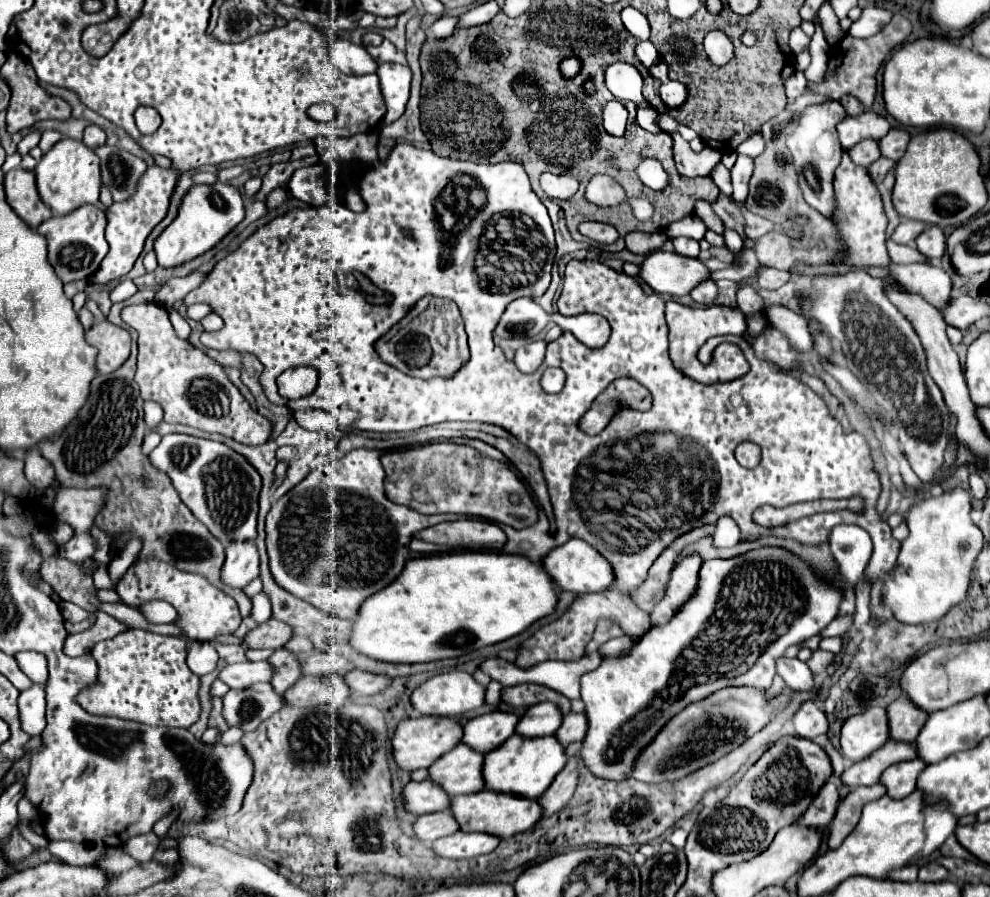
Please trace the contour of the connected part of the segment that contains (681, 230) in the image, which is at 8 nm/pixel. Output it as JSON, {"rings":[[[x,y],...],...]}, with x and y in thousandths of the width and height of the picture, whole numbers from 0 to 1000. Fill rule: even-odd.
{"rings":[[[694,240],[688,246],[682,246],[672,255],[672,262],[678,266],[692,262],[692,264],[700,264],[700,266],[708,269],[712,264],[712,260],[714,260],[714,253],[704,240]]]}

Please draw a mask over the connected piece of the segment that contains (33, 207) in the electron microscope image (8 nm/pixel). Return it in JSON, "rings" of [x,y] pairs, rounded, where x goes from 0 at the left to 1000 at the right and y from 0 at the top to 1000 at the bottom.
{"rings":[[[21,186],[9,191],[5,195],[5,215],[13,235],[33,255],[37,255],[45,244],[54,240],[37,215],[33,191],[25,191]]]}

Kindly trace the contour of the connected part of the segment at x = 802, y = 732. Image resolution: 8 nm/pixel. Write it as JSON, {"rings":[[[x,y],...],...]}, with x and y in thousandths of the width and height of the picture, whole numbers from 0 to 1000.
{"rings":[[[821,781],[809,786],[809,790],[801,799],[801,808],[803,817],[813,824],[823,824],[825,819],[835,817],[835,799]]]}

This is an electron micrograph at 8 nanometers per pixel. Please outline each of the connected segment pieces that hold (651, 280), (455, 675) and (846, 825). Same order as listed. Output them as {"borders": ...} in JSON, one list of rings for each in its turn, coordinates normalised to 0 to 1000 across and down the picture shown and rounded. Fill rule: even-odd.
{"borders":[[[[658,280],[645,298],[645,311],[666,329],[694,329],[702,318],[716,309],[714,298],[706,289],[690,287],[682,280]]],[[[470,748],[443,750],[417,770],[415,784],[425,797],[470,797],[490,784],[490,766]]],[[[888,873],[880,877],[864,877],[856,886],[856,891],[852,891],[845,900],[845,909],[837,922],[837,935],[835,935],[837,946],[845,946],[852,940],[852,935],[864,924],[864,920],[868,918],[872,897],[892,886],[894,886],[894,880]]]]}

